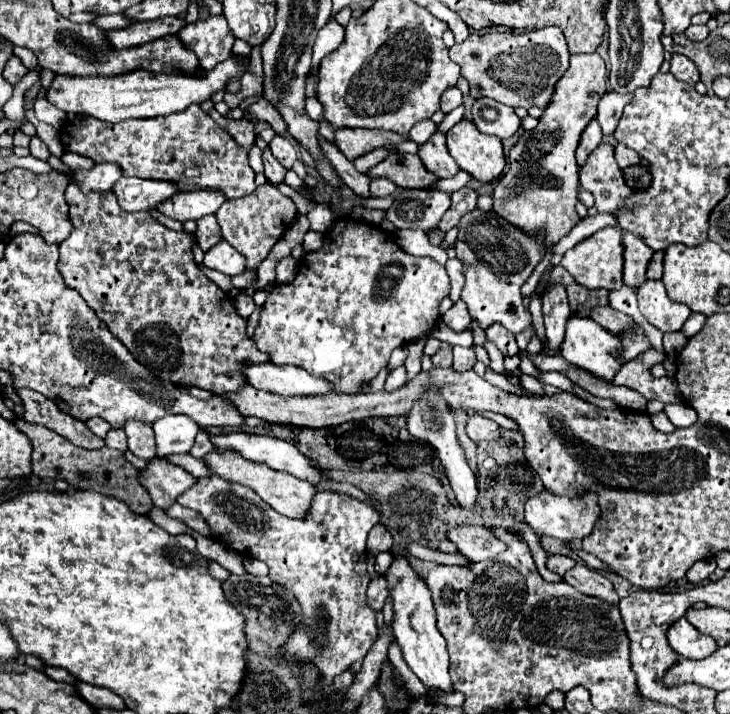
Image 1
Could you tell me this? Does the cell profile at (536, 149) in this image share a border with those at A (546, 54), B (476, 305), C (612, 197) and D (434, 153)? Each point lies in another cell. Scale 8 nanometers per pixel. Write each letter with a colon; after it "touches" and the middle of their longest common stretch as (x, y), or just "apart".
A: touches (558, 81)
B: touches (518, 228)
C: touches (579, 176)
D: apart

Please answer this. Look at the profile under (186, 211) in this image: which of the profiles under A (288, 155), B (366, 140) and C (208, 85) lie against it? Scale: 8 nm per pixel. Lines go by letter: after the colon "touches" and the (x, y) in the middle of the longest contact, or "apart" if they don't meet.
A: apart
B: apart
C: apart

